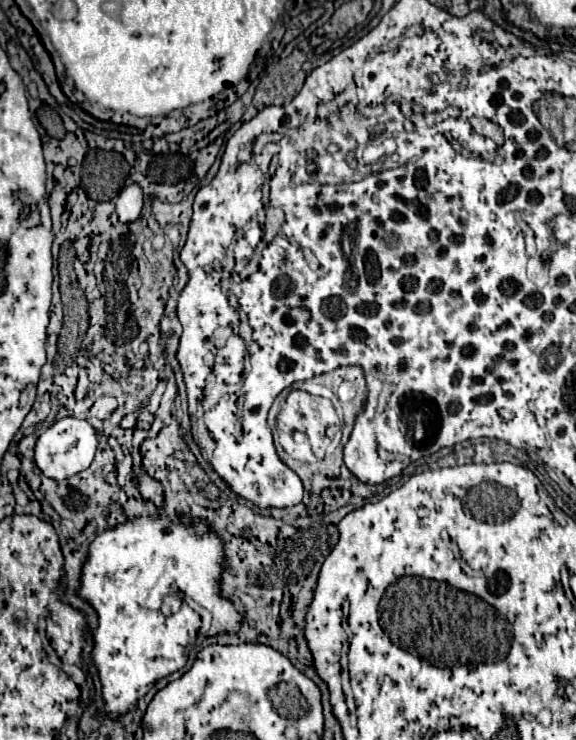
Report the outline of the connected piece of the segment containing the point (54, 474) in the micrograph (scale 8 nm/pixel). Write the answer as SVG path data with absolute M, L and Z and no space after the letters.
M65 417L39 437L35 447L35 463L44 476L61 481L87 469L95 457L98 445L98 434L87 420Z

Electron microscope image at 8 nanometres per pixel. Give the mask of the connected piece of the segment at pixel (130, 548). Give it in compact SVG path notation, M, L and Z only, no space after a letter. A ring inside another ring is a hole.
M161 515L139 517L115 527L113 531L103 531L103 535L97 535L91 543L89 559L83 565L81 575L81 597L87 599L99 615L99 627L93 633L95 647L91 657L103 683L103 711L111 715L111 719L129 711L157 679L181 669L187 663L189 651L197 645L197 639L205 639L219 631L239 629L239 613L219 595L219 571L223 571L223 543L219 543L215 531L207 529L201 519L193 519L191 523L171 523ZM165 595L179 595L183 599L181 611L171 617L161 613L161 601ZM191 605L211 611L211 629L205 635L201 635L201 617Z

